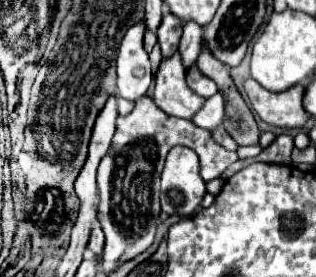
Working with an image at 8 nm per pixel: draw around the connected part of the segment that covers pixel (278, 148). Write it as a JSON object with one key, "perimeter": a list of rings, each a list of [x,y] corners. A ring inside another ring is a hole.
{"perimeter":[[[279,135],[267,149],[263,149],[257,157],[242,160],[245,167],[255,162],[277,163],[277,165],[287,165],[289,157],[293,151],[293,137],[291,135]]]}

